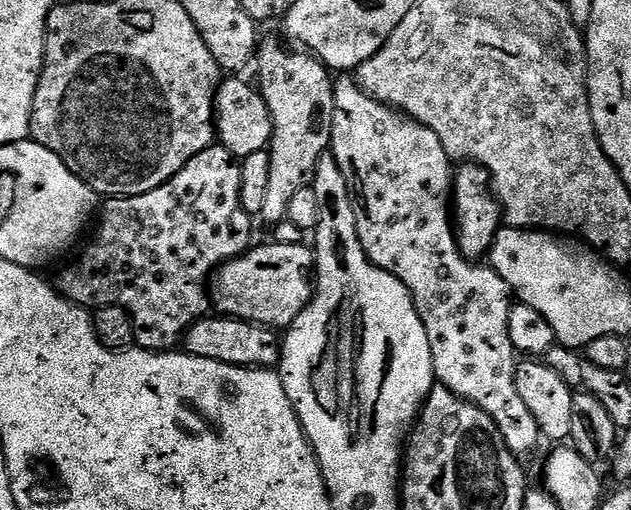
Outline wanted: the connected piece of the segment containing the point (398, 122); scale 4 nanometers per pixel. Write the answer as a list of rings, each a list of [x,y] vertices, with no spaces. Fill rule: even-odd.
[[[350,76],[339,77],[334,82],[334,115],[332,116],[332,136],[330,137],[329,153],[334,155],[336,164],[340,164],[340,172],[344,172],[344,180],[350,189],[350,196],[354,199],[356,207],[356,232],[360,236],[360,244],[364,252],[370,258],[370,263],[379,266],[381,270],[387,270],[396,280],[408,288],[408,292],[414,301],[414,307],[418,310],[420,320],[424,324],[424,332],[428,332],[428,340],[432,348],[432,364],[434,365],[434,377],[437,385],[448,388],[456,396],[476,404],[496,424],[504,444],[510,451],[519,456],[530,454],[540,443],[540,431],[536,424],[536,418],[532,412],[524,405],[524,400],[520,400],[520,392],[516,392],[516,380],[514,379],[514,367],[516,365],[516,351],[512,340],[508,336],[508,312],[512,305],[512,295],[510,289],[506,287],[506,282],[489,264],[479,264],[477,261],[468,259],[462,255],[462,250],[458,247],[455,229],[452,227],[452,214],[448,209],[448,201],[452,190],[452,159],[447,154],[444,144],[440,144],[440,136],[432,132],[426,126],[420,125],[413,118],[406,117],[405,114],[389,107],[385,102],[377,102],[370,94],[365,94],[357,81]]]

